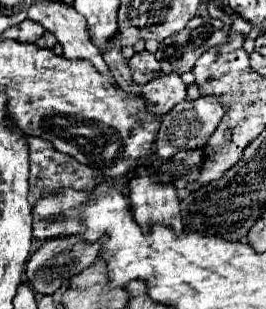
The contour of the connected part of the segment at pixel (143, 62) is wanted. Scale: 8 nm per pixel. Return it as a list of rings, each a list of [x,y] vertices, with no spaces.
[[[140,51],[140,53],[134,53],[134,57],[128,61],[130,69],[150,69],[150,71],[158,71],[160,69],[160,63],[158,59],[150,53],[150,51]]]

